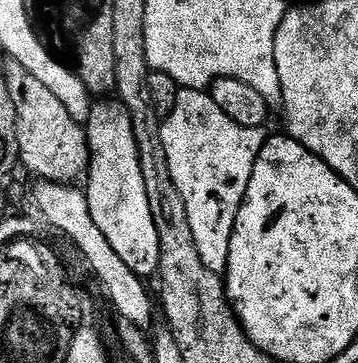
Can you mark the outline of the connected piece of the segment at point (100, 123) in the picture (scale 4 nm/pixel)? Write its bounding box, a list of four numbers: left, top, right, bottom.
[85,98,161,277]

